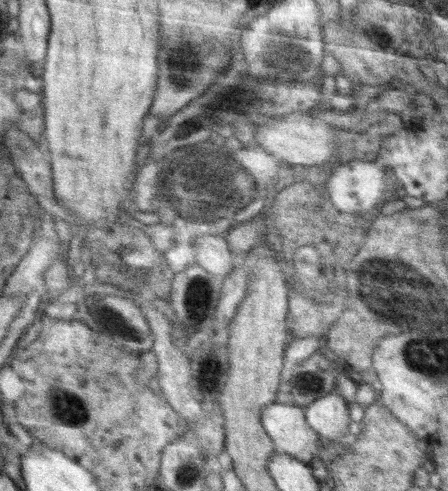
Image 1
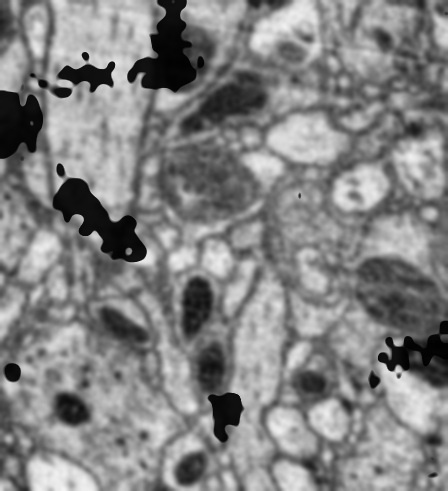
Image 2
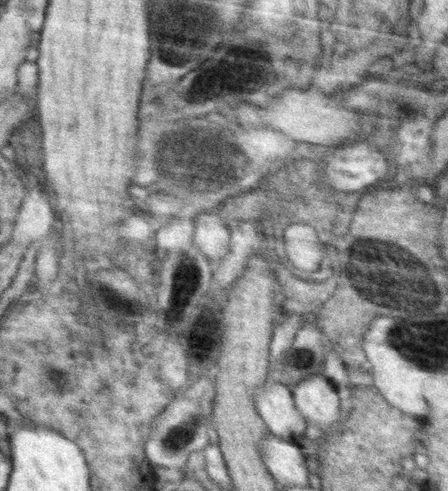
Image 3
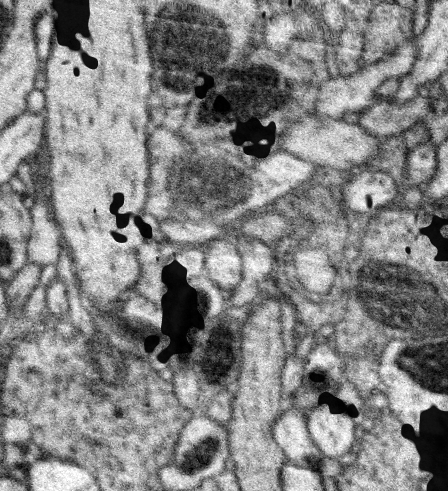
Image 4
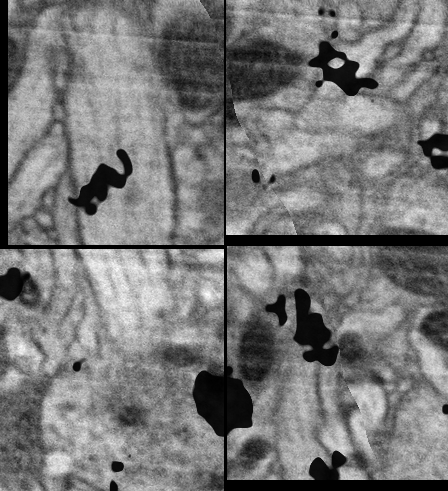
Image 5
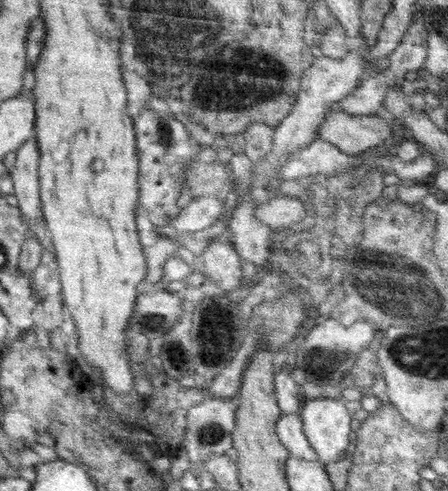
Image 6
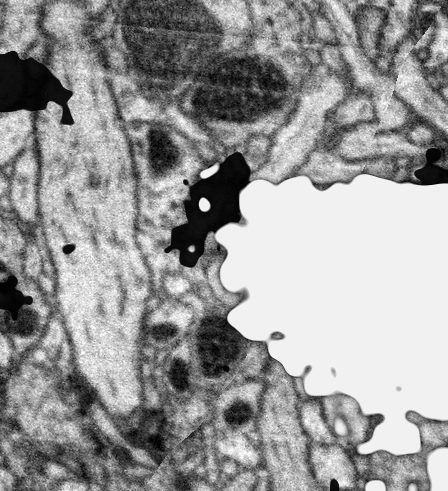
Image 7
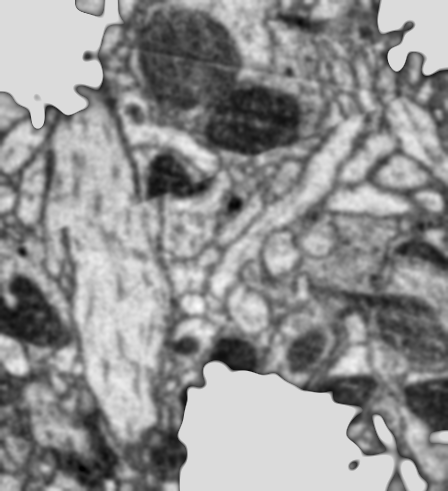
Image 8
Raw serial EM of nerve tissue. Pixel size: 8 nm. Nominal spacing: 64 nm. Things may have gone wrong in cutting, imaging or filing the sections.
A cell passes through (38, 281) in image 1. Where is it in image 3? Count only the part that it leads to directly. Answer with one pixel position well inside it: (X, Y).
(35, 222)

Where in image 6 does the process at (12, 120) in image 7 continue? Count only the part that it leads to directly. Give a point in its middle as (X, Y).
(13, 124)

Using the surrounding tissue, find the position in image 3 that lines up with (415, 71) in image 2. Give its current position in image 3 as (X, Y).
(409, 50)

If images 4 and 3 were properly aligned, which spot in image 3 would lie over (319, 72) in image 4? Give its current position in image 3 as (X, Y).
(313, 49)

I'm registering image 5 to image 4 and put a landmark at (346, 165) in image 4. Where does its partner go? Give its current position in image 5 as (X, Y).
(354, 134)

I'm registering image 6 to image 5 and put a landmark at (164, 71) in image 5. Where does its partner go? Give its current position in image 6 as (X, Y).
(132, 43)

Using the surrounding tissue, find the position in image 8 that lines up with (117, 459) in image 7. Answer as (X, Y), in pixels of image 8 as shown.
(122, 471)

